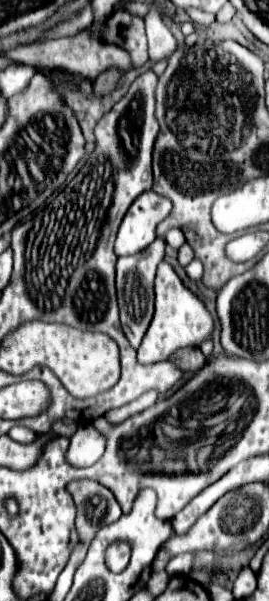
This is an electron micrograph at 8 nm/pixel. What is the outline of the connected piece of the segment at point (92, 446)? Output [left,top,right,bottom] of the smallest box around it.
[66,423,106,467]

